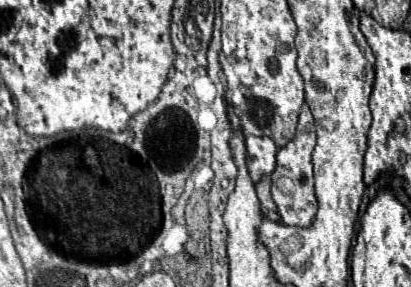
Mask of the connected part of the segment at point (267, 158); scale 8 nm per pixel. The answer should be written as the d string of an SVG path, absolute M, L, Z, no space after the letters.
M245 137L247 147L247 169L253 183L259 183L263 177L271 175L275 169L275 153L277 145L271 139L255 139Z

